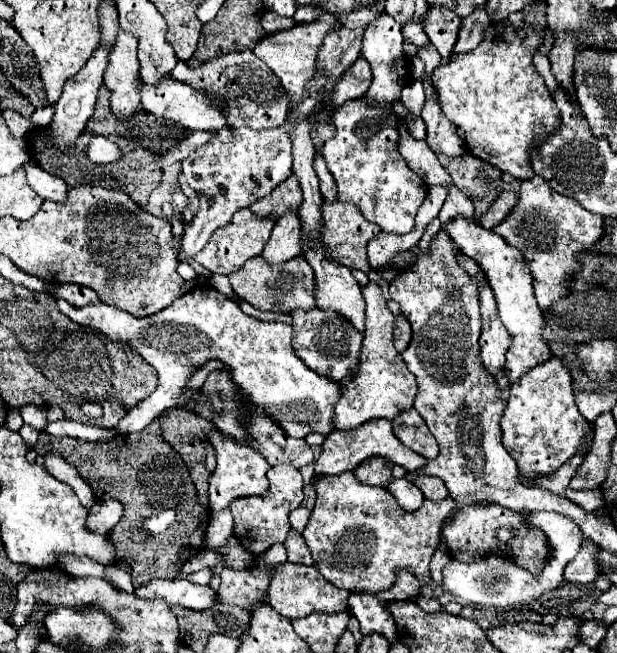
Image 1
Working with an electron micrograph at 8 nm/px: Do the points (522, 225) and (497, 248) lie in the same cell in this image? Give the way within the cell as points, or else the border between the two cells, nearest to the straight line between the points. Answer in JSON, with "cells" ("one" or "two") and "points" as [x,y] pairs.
{"cells":"two","points":[[493,230],[498,236],[502,236],[511,247],[519,251],[519,255],[523,256],[523,261],[527,264],[527,269],[530,272]]}

